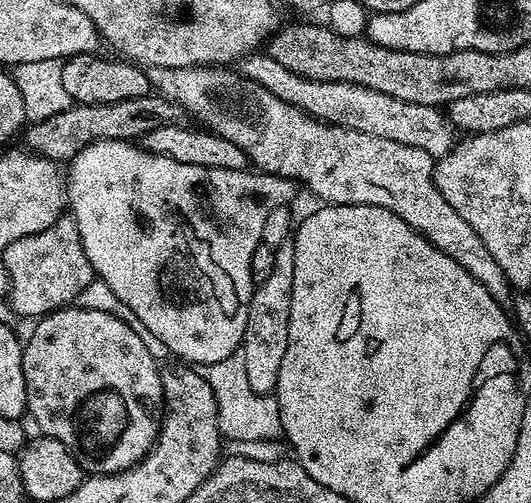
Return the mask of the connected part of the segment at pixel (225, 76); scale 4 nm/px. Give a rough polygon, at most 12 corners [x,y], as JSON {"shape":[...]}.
{"shape":[[224,66],[148,83],[325,205],[398,214],[501,306],[502,266],[424,149],[313,119]]}

